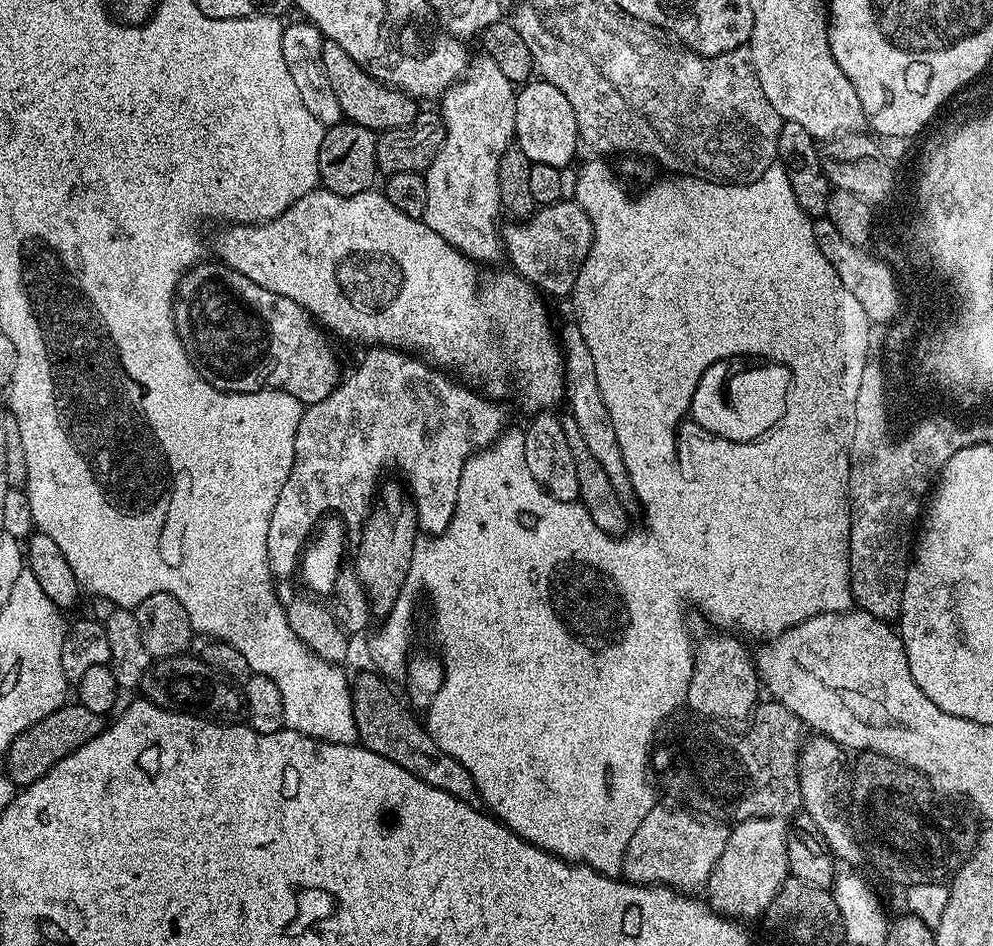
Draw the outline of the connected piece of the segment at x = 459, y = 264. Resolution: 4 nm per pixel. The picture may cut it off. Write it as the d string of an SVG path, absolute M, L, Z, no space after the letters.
M320 186L315 192L298 198L298 202L294 202L282 215L275 216L272 220L258 224L232 224L225 228L228 229L216 236L219 263L238 270L238 274L246 274L250 282L258 282L258 286L266 286L266 290L274 290L274 294L282 294L298 302L298 306L308 311L329 333L337 332L348 340L361 340L364 346L391 346L411 350L413 353L423 354L441 369L451 370L453 373L462 372L498 388L506 387L509 380L513 390L520 392L525 406L532 408L531 410L552 410L557 407L556 403L564 400L564 353L560 350L557 329L554 324L552 328L552 320L548 317L548 308L544 305L545 297L523 276L517 276L512 270L492 272L476 288L477 265L454 246L450 246L446 238L430 230L430 226L426 226L423 219L402 214L402 210L395 208L379 191L369 190L353 196L339 196Z

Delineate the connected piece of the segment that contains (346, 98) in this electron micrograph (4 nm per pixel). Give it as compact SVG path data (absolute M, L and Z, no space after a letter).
M325 39L318 59L328 75L328 85L338 98L338 106L345 121L361 124L379 134L394 126L402 126L415 118L418 105L413 97L406 95L405 92L399 92L397 88L390 88L381 80L366 74L362 66L358 66L358 62L354 62L354 58L350 58L350 54L346 54L346 50L338 46L338 42Z

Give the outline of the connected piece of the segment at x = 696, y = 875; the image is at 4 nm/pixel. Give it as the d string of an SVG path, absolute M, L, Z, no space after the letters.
M657 806L642 818L642 826L634 830L634 838L630 838L630 846L626 846L623 879L634 884L667 884L677 892L689 894L695 893L695 888L703 889L707 885L714 862L718 862L722 850L726 850L729 825L705 818L687 807L679 807Z

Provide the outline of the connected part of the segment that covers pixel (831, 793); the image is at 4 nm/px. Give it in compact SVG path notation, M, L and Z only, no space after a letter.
M833 740L828 744L814 744L806 758L800 758L800 794L805 805L812 809L812 824L821 840L828 846L828 851L832 853L837 861L848 866L860 866L866 860L866 852L862 847L860 838L852 826L849 809L840 800L836 800L838 789L836 789L836 772L838 768L832 768L836 762L838 750L832 746L840 746Z

